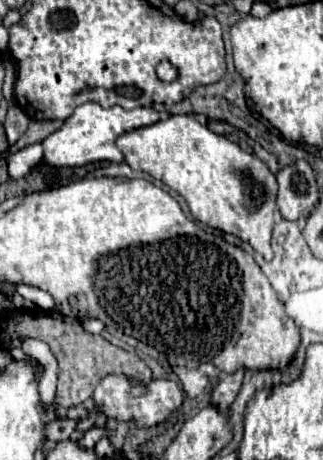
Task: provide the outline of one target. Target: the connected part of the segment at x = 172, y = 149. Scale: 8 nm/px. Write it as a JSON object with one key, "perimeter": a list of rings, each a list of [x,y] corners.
{"perimeter":[[[170,115],[168,119],[156,121],[148,127],[126,131],[116,139],[116,145],[124,153],[124,159],[132,169],[144,171],[166,183],[170,189],[176,189],[188,201],[188,207],[198,221],[240,237],[242,241],[250,243],[254,251],[264,255],[264,259],[272,259],[270,237],[274,227],[276,177],[258,157],[242,151],[236,143],[228,141],[226,137],[212,133],[194,115]]]}

